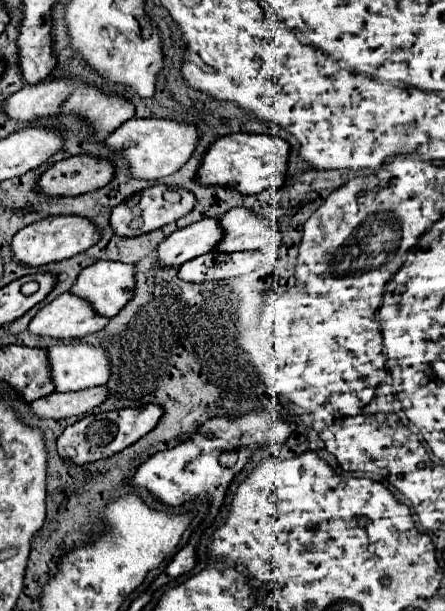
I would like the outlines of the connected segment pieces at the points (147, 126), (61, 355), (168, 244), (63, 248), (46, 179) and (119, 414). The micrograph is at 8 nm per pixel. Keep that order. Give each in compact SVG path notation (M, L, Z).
M130 118L124 122L114 134L106 138L106 148L122 150L122 158L128 164L128 174L134 180L148 180L156 182L164 176L174 174L194 152L198 142L196 126L188 126L176 120L162 120L162 118Z
M62 344L48 350L48 370L56 392L104 386L110 376L108 358L92 344Z
M206 218L186 228L172 232L156 246L156 260L160 266L178 268L184 262L208 254L220 242L222 230L216 218Z
M48 216L48 218L42 218L38 222L22 228L18 234L14 234L14 238L10 242L10 254L22 266L38 268L38 266L44 266L50 262L60 262L60 260L72 258L72 256L88 250L90 246L94 246L98 242L98 238L100 238L98 230L86 218L80 218L80 216Z
M74 156L62 162L54 162L36 182L38 194L60 198L80 196L98 190L110 182L114 168L106 160L94 156Z
M146 404L140 408L124 408L114 412L98 412L90 414L76 424L68 426L56 440L56 450L62 460L70 460L72 464L84 466L90 462L98 462L102 458L110 458L110 454L118 454L118 450L124 450L126 446L140 440L144 434L148 434L156 422L162 416L162 408L156 404Z

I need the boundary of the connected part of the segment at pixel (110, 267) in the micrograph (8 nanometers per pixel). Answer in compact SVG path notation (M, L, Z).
M96 262L82 270L70 294L90 302L96 314L114 318L132 298L134 266L122 262Z

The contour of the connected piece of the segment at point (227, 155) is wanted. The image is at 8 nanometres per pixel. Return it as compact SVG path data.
M230 134L218 138L206 154L202 156L202 164L196 172L196 182L204 186L226 186L230 190L238 190L240 194L258 194L266 188L278 188L286 176L290 146L278 138L268 134Z

